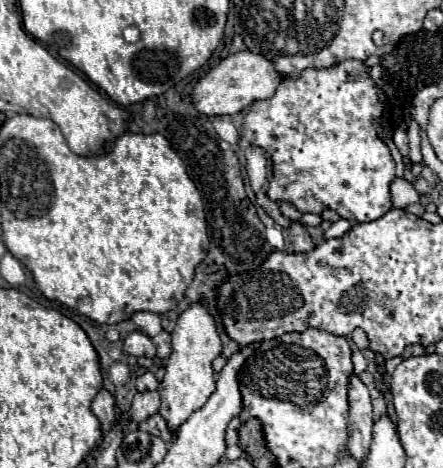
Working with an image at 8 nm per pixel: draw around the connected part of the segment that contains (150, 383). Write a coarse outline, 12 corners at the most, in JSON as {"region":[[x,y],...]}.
{"region":[[151,371],[137,377],[137,391],[155,391],[159,381]]}

